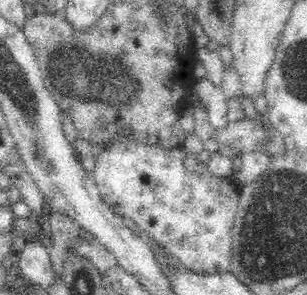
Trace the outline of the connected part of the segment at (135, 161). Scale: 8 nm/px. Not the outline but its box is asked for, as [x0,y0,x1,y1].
[93,142,238,274]

